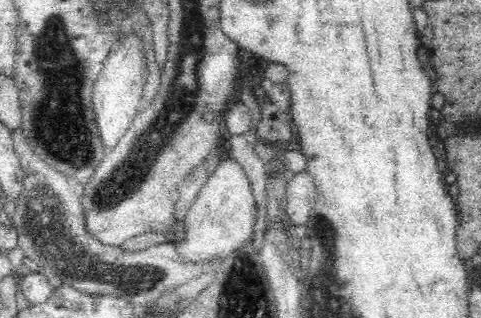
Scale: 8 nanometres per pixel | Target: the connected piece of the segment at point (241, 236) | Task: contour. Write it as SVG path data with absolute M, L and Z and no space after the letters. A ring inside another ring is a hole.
M233 158L221 160L202 185L185 219L182 241L173 243L176 252L186 261L223 259L229 252L253 240L253 225L257 215L256 201L250 182L239 163Z

